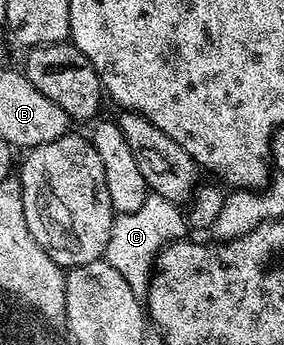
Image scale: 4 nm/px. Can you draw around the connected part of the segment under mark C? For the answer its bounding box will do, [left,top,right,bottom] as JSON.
[103,194,186,294]

